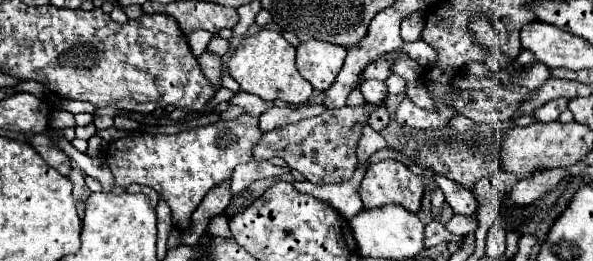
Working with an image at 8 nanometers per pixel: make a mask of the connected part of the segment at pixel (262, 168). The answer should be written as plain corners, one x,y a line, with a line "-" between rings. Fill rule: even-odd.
250,161
244,165
238,165
232,175
232,193
246,191
254,181
266,179
266,177
276,177
282,173
290,173
291,169
287,167
278,167
272,165
270,161

